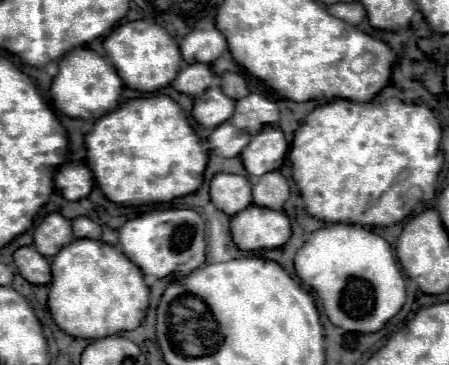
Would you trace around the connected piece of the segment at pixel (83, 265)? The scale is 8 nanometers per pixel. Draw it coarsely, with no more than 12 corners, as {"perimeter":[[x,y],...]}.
{"perimeter":[[102,240],[52,260],[48,308],[74,338],[142,324],[144,274]]}

